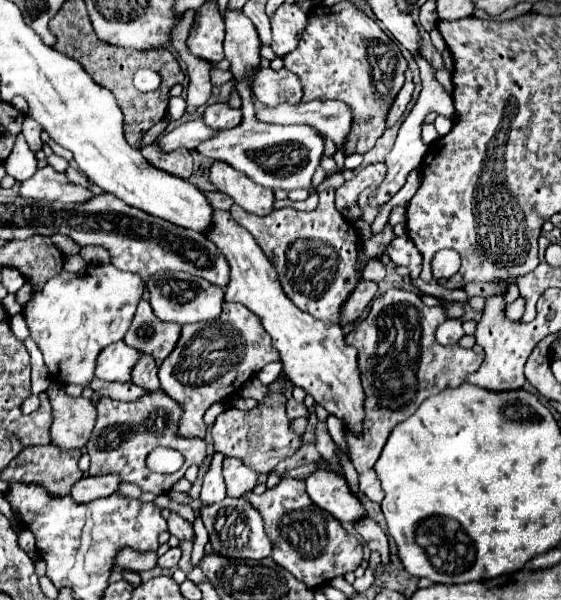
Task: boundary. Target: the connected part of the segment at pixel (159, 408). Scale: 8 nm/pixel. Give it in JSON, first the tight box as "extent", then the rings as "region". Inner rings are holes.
{"extent":[87,389,207,495],"region":[[[161,389],[153,391],[153,393],[145,393],[137,401],[127,401],[127,403],[103,397],[97,405],[97,411],[99,411],[97,425],[95,425],[91,439],[87,443],[87,453],[91,457],[91,467],[89,467],[91,475],[115,473],[123,481],[137,483],[143,491],[163,495],[173,487],[175,481],[179,481],[185,475],[185,471],[191,465],[199,467],[203,463],[203,459],[207,457],[205,441],[201,441],[201,439],[179,439],[175,435],[175,427],[179,423],[181,407],[169,395],[165,395]],[[155,447],[171,447],[171,449],[181,451],[185,455],[185,465],[177,473],[171,473],[171,475],[153,473],[147,467],[145,459]]]}

